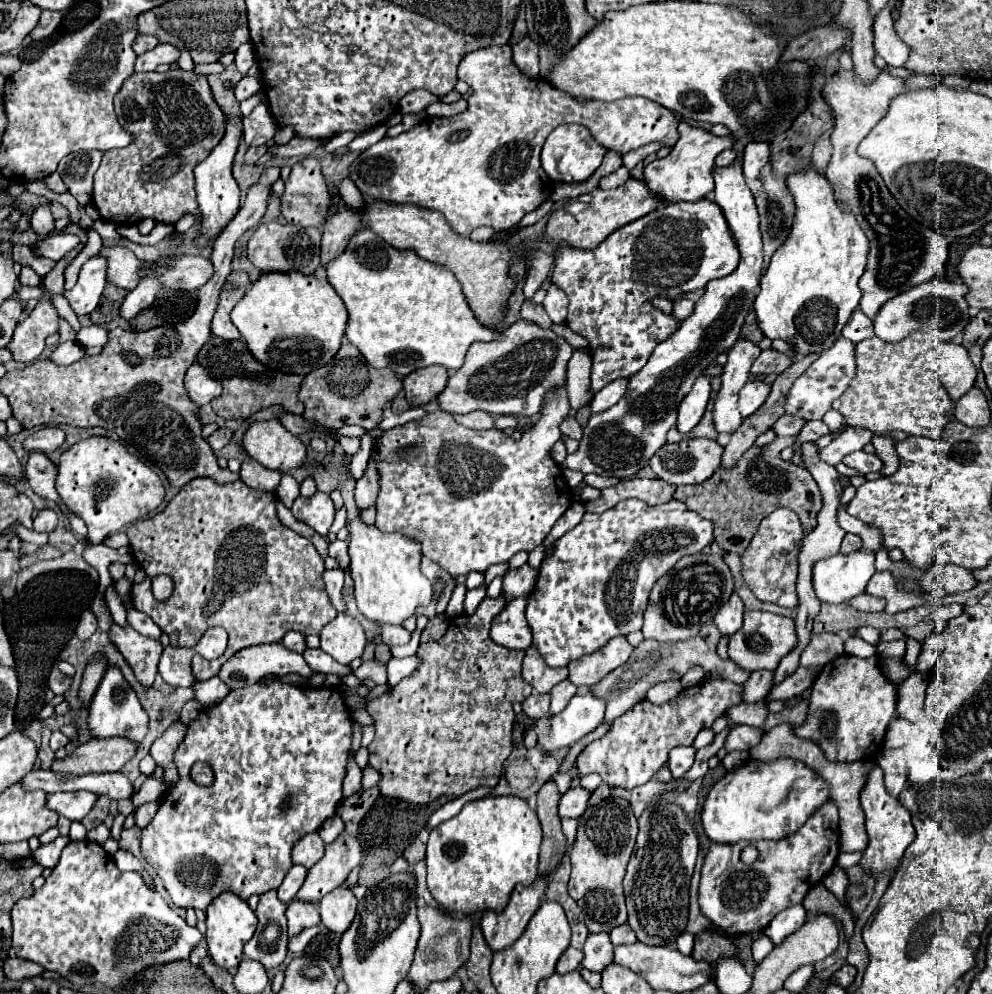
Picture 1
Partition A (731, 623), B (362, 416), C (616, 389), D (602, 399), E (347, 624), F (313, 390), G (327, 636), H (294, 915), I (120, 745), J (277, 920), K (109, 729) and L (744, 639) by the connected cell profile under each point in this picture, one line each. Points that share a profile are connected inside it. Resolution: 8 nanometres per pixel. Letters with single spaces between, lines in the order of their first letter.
A
B F
C D
E G
H
I
J
K
L

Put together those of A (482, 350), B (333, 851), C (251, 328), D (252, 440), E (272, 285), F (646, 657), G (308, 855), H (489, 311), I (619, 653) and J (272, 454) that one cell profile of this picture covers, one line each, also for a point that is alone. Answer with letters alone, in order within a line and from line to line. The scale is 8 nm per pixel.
A
B
C E
D J
F
G
H
I

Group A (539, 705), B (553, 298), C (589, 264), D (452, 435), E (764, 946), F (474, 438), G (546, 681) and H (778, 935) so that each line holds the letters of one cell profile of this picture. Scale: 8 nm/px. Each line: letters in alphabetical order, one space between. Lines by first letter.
A
B
C
D F
E
G
H

